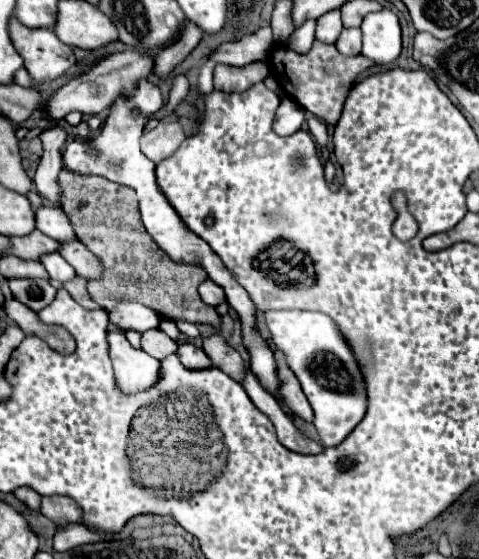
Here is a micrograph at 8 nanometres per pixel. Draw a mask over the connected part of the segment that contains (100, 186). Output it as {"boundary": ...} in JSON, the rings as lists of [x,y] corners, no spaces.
{"boundary":[[[62,168],[58,174],[58,184],[62,188],[62,210],[70,218],[78,240],[86,244],[104,266],[100,280],[88,282],[88,294],[94,302],[104,310],[110,310],[120,300],[134,300],[164,318],[180,318],[192,324],[204,322],[214,328],[220,326],[216,310],[202,304],[198,296],[198,286],[208,278],[208,274],[196,264],[174,264],[174,260],[158,248],[140,220],[136,192],[132,188],[98,176],[82,176],[68,168]]]}

